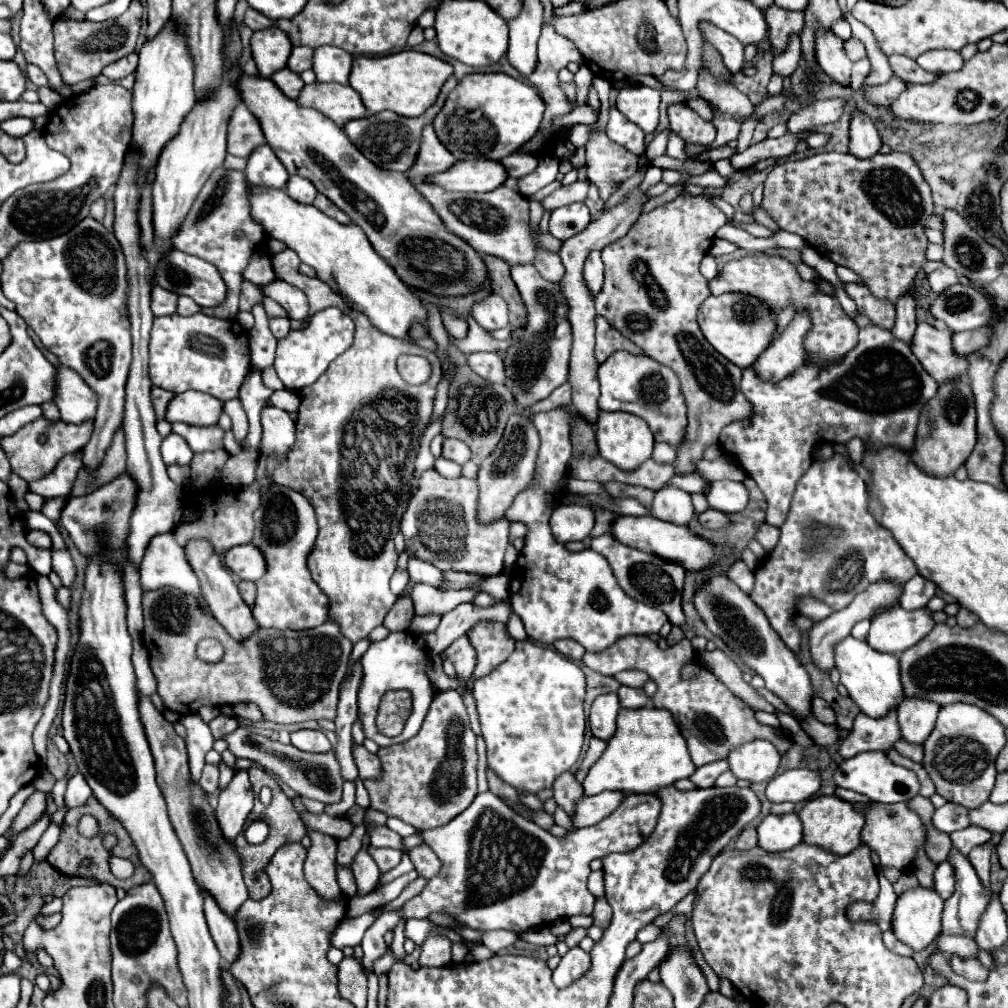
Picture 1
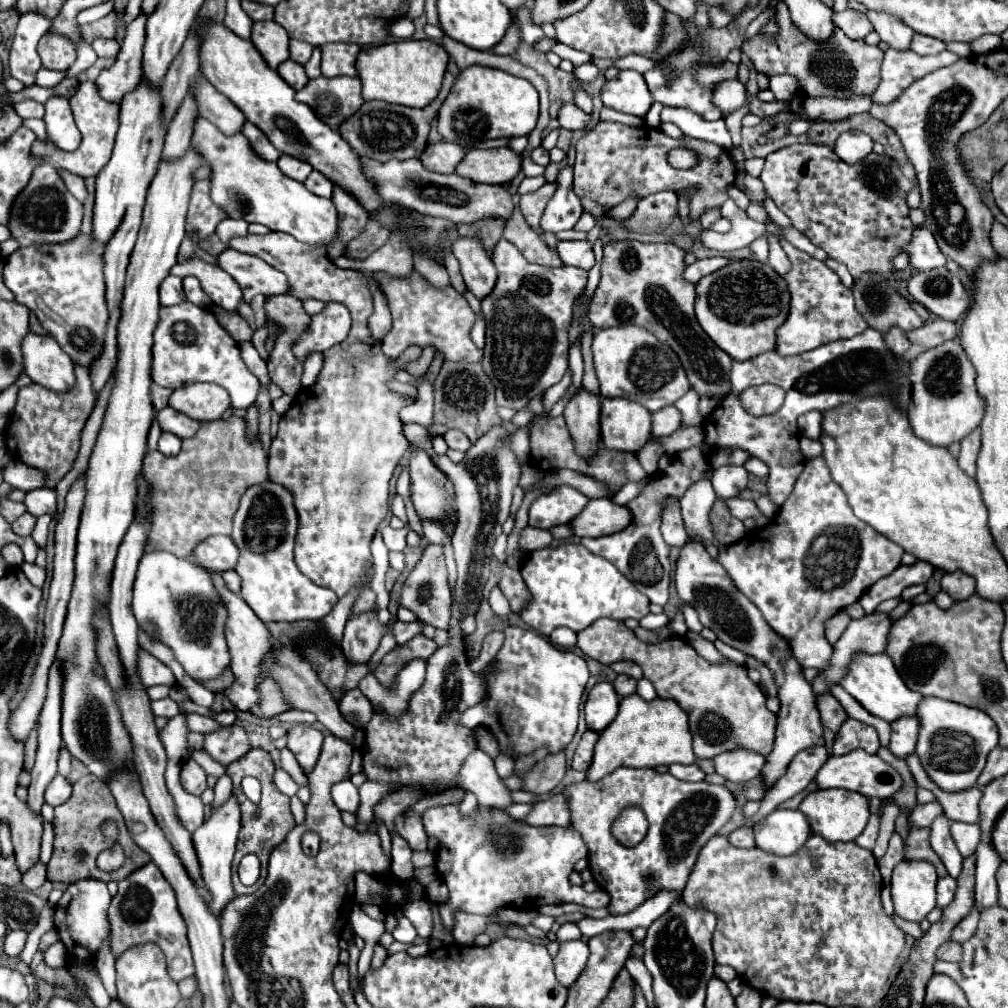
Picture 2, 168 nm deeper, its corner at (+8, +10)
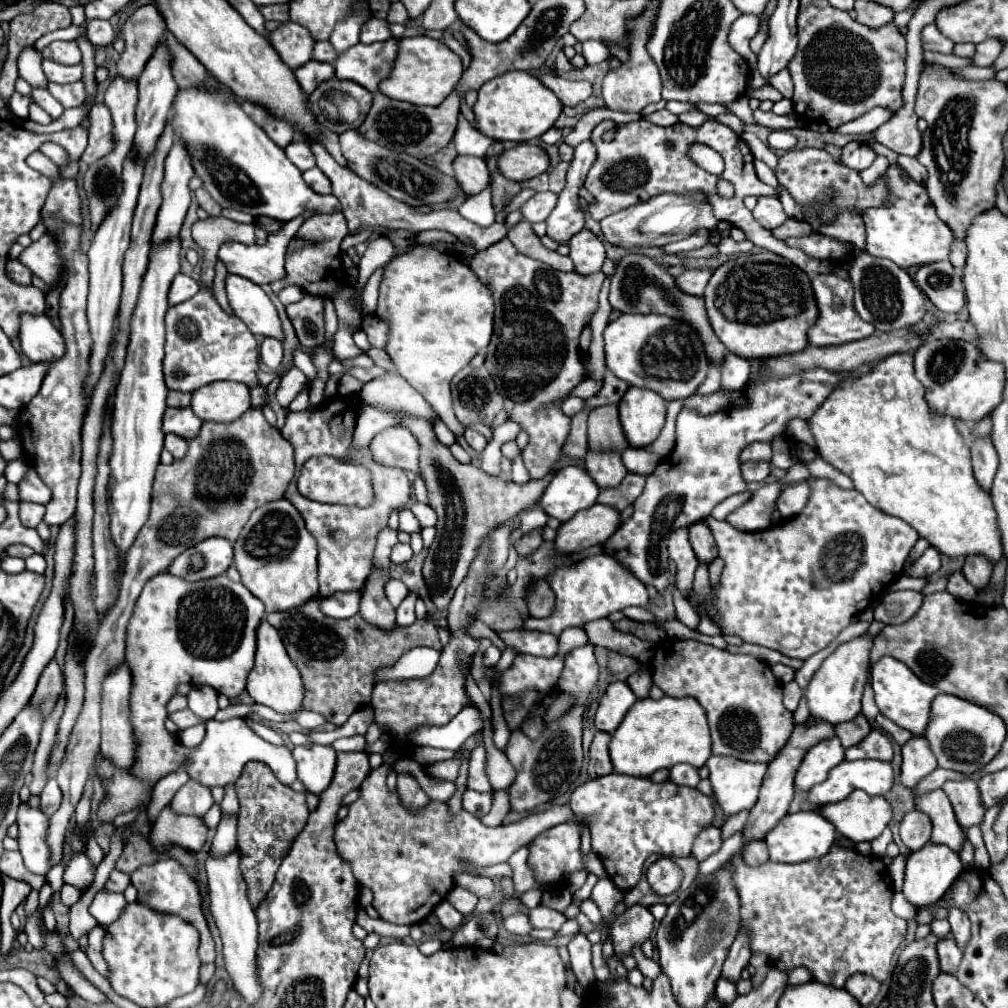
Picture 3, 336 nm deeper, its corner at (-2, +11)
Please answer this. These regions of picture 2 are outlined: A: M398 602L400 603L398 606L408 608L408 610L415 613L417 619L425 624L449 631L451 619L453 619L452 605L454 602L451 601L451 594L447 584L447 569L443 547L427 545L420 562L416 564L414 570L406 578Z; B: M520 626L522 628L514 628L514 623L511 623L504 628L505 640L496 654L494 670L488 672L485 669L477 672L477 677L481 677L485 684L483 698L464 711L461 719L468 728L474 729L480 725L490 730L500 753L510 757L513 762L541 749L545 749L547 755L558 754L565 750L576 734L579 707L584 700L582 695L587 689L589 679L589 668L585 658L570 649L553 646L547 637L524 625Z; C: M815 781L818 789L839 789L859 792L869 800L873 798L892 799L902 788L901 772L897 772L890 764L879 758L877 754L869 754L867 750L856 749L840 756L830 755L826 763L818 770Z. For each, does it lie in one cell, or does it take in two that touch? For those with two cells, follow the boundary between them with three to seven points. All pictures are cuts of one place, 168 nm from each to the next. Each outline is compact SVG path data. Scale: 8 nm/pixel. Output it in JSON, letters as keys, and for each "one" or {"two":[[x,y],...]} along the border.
{"A":"one","B":"one","C":"one"}

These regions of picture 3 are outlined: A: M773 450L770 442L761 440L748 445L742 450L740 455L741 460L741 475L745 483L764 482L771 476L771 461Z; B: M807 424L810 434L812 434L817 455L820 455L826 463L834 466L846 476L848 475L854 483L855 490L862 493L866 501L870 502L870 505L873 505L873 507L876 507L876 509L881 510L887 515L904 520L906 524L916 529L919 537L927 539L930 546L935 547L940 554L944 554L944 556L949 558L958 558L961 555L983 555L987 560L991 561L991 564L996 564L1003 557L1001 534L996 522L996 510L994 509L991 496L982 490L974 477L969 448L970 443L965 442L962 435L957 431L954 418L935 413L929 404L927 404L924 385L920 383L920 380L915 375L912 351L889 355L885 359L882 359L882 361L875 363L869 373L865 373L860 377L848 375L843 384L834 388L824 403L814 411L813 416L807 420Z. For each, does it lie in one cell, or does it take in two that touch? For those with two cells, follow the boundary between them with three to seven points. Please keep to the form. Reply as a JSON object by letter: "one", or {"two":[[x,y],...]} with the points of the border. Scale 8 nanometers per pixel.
{"A":{"two":[[768,462],[765,460],[745,460],[741,463]]},"B":"one"}

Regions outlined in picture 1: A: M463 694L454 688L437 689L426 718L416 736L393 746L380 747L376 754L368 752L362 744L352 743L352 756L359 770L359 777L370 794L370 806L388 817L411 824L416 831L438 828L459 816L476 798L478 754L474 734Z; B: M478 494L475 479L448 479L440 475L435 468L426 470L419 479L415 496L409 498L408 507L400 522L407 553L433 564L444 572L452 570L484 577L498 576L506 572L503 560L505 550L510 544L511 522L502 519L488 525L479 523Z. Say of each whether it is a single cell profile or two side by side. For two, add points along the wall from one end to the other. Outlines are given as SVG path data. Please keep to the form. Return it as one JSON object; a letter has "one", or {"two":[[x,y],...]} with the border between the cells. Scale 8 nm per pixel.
{"A":{"two":[[376,754],[380,762],[380,773],[375,777],[363,780]]},"B":"one"}

